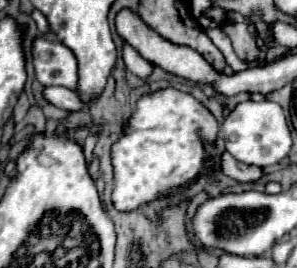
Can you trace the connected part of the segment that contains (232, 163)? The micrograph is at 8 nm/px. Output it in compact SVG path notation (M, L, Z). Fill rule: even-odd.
M223 152L219 156L219 166L221 166L221 172L237 182L253 182L261 176L261 170L257 166L247 166L247 164L241 164L237 162L229 152Z

